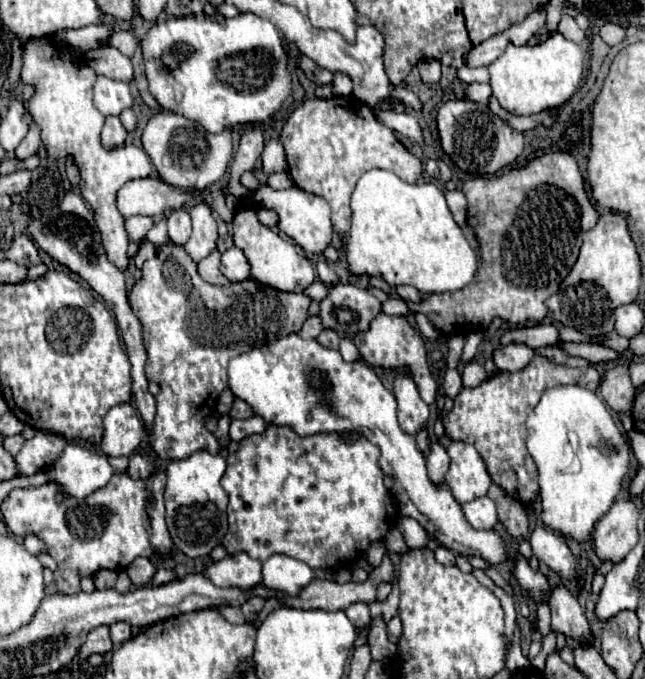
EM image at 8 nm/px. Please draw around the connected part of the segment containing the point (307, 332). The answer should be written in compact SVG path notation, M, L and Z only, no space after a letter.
M311 316L311 318L305 320L305 324L303 324L303 328L301 328L299 334L301 334L303 338L317 338L321 330L323 330L323 324L321 324L319 316Z

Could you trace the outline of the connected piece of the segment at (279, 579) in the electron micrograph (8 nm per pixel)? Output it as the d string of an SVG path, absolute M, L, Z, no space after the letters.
M273 554L263 562L263 584L267 588L275 588L289 596L295 596L311 580L313 570L305 562L291 556Z

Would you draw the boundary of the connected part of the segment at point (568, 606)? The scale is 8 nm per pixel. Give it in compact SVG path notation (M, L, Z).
M557 586L549 600L551 608L551 630L561 632L577 644L593 644L593 634L589 620L585 618L583 608L577 598L563 586Z

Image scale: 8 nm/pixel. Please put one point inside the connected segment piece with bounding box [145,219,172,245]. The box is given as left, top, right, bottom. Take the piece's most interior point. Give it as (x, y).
(157, 235)

